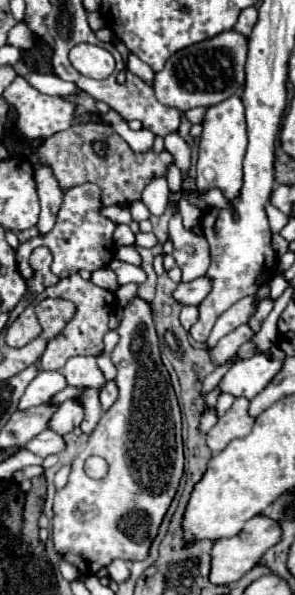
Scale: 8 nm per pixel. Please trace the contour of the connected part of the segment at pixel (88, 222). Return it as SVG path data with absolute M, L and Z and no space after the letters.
M83 184L83 186L69 188L63 196L63 204L61 204L55 228L47 236L31 238L19 246L19 250L17 250L19 274L25 280L29 280L33 276L33 270L29 266L29 256L37 246L47 246L51 250L51 254L53 254L51 272L59 278L67 278L71 274L77 274L79 270L93 272L93 270L105 268L113 260L113 254L115 254L115 244L113 244L115 224L109 218L103 218L99 214L101 206L103 204L99 200L99 188L95 184Z

